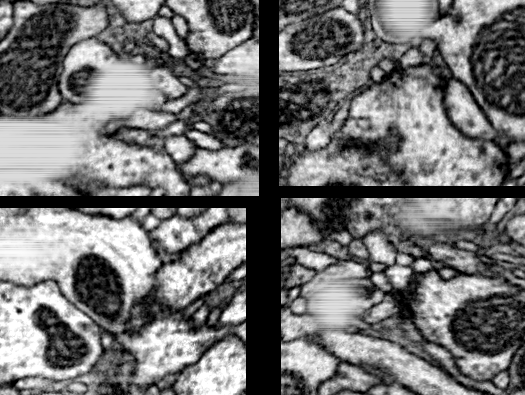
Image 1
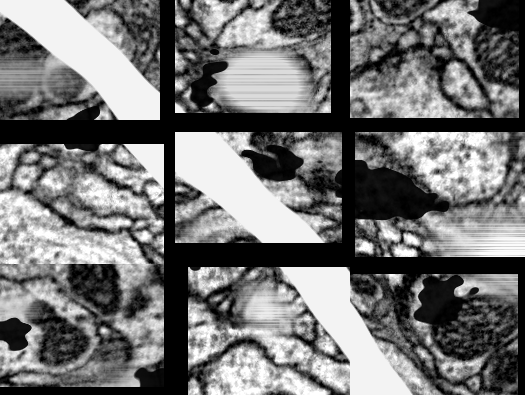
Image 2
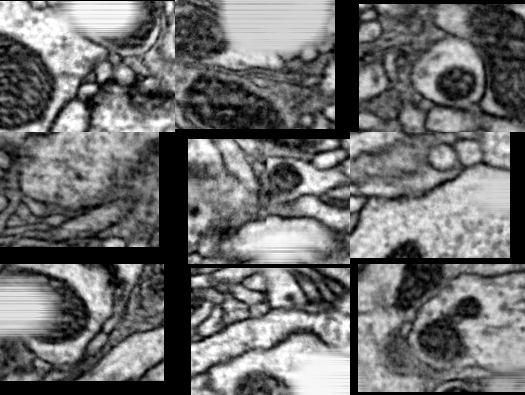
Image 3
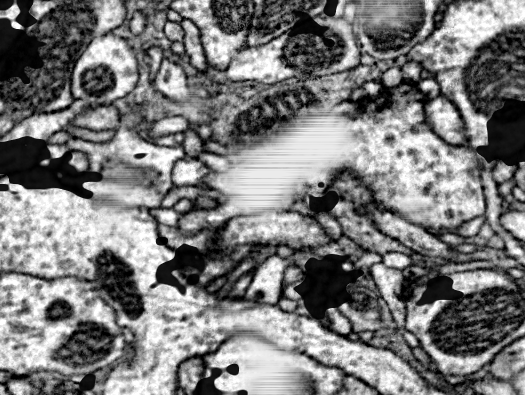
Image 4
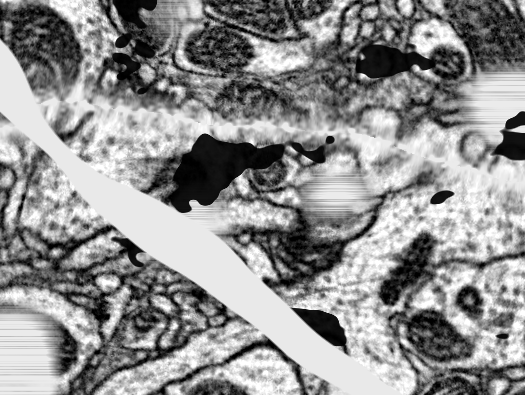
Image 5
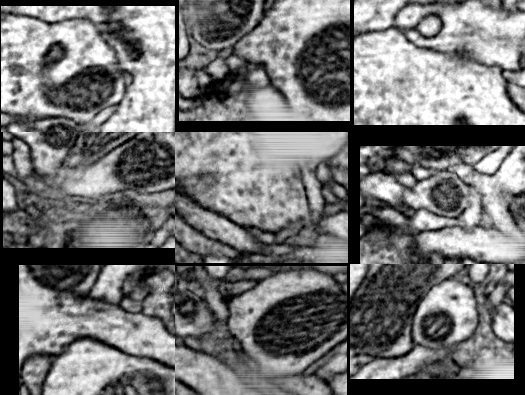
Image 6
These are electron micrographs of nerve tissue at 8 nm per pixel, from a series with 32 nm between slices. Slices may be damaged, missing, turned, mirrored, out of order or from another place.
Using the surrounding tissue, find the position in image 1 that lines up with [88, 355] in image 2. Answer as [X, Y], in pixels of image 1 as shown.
[91, 364]

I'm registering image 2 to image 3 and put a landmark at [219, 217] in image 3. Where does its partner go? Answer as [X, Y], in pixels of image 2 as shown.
[323, 169]

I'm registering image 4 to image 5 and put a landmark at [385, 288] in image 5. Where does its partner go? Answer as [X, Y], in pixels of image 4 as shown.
[139, 304]

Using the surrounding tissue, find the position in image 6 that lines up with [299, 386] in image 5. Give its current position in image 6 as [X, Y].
[46, 382]

